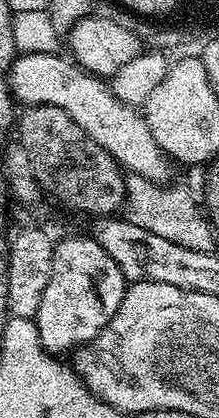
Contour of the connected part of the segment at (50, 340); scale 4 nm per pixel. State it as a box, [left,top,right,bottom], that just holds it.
[36,235,127,354]

